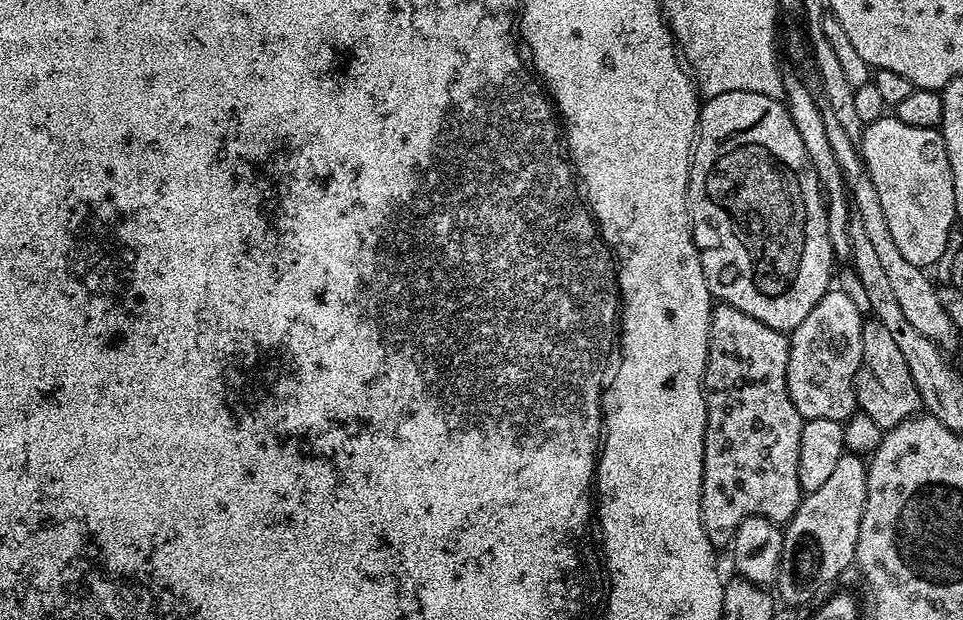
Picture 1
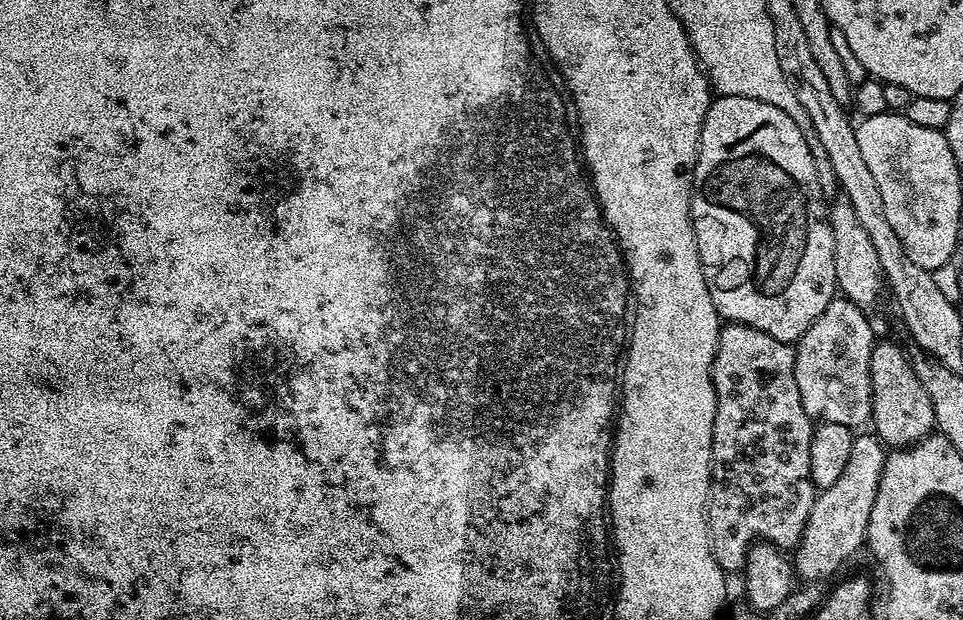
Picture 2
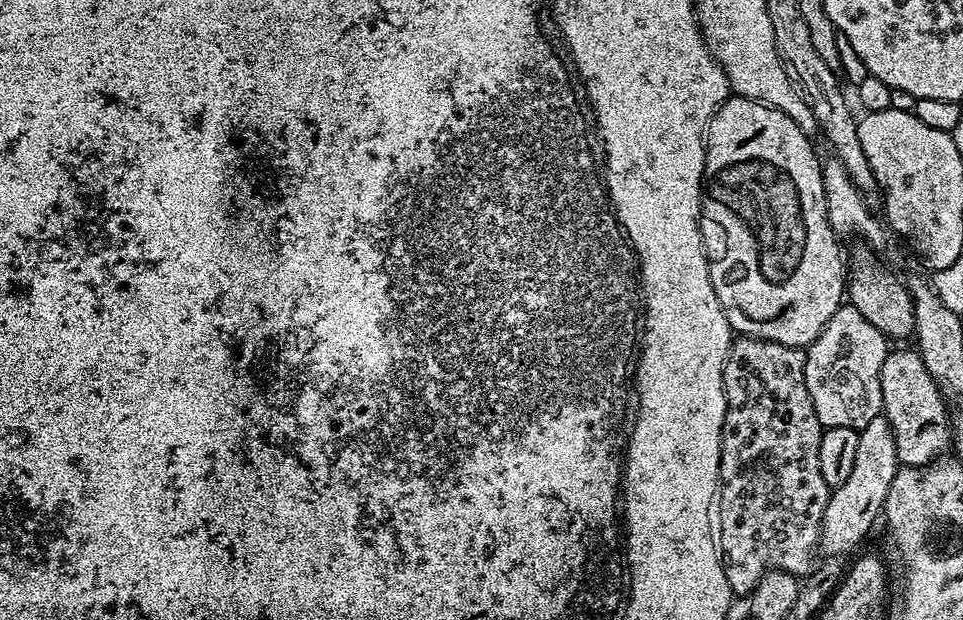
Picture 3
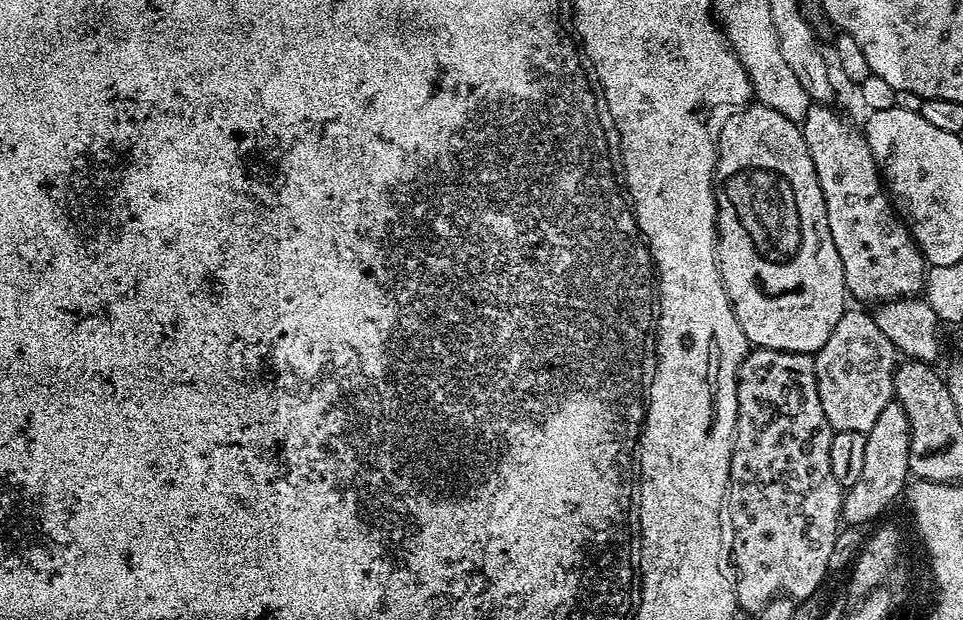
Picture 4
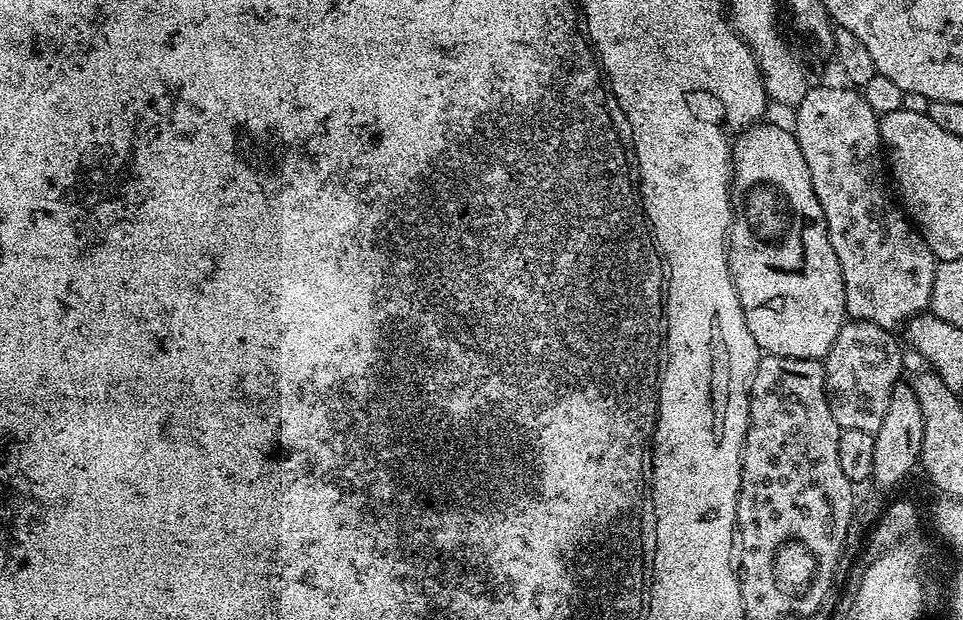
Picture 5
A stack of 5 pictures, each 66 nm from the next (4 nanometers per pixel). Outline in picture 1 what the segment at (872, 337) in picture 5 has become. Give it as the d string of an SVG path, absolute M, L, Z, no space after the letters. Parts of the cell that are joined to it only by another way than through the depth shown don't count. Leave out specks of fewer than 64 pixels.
M830 290L806 319L790 334L788 341L788 397L804 420L830 418L847 421L857 411L856 375L862 358L862 330L865 317L844 292Z

